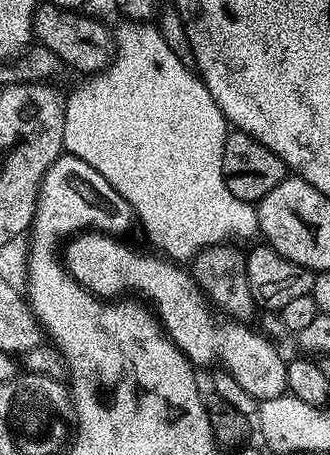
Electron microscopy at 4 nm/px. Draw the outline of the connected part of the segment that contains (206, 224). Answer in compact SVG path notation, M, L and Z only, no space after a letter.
M150 24L141 29L146 34L146 54L138 54L138 62L134 62L134 58L115 57L109 65L114 71L114 98L75 98L70 94L65 99L62 145L65 153L84 160L84 164L92 164L92 168L128 200L137 225L146 229L146 238L155 251L186 264L210 246L257 235L258 211L251 203L232 196L226 187L222 153L228 123L216 100L212 100L195 71L178 59L177 52L160 31Z

